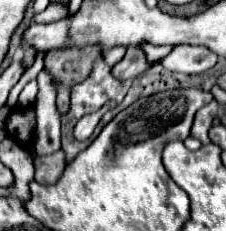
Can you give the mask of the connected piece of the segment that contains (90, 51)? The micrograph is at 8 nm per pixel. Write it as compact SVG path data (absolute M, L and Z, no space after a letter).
M70 48L70 50L48 50L44 54L44 68L56 82L56 106L64 114L70 104L72 86L88 78L94 62L98 60L98 48Z

